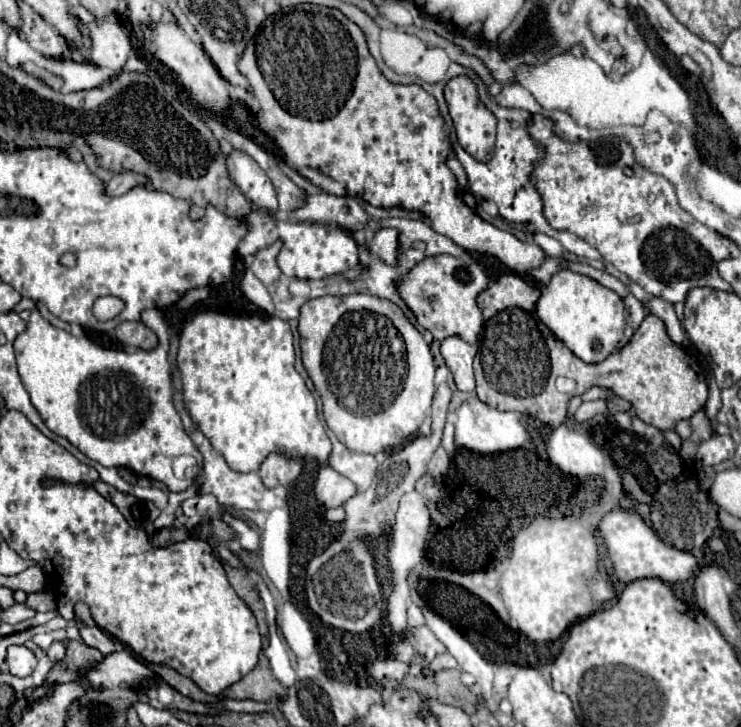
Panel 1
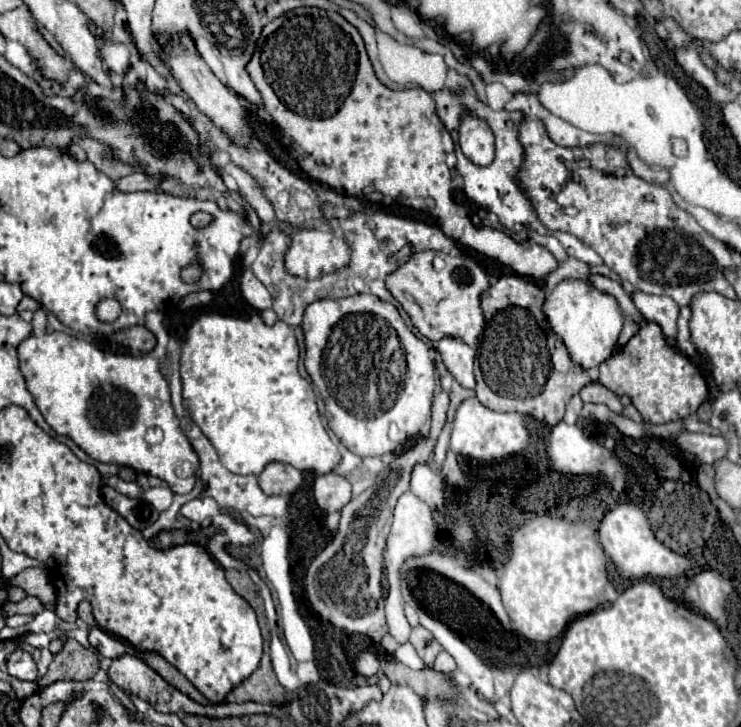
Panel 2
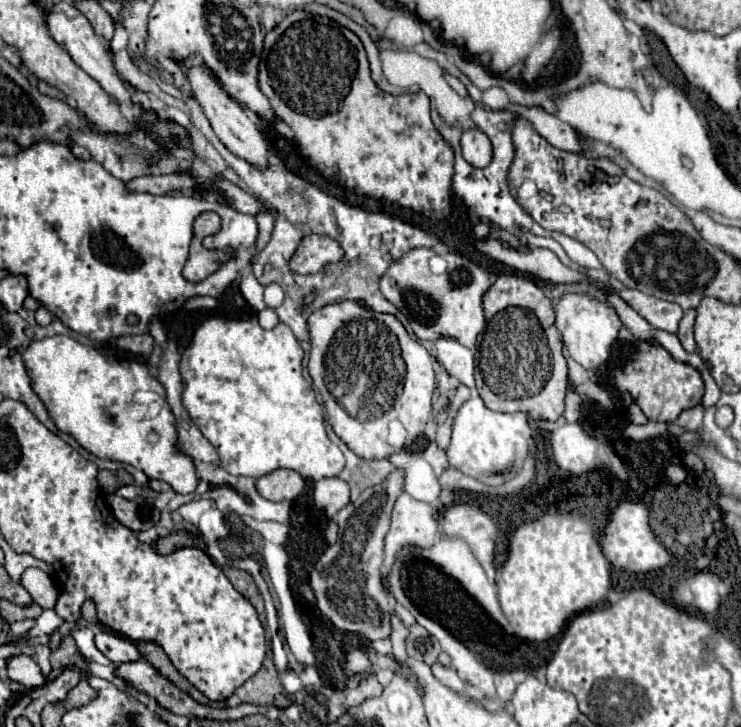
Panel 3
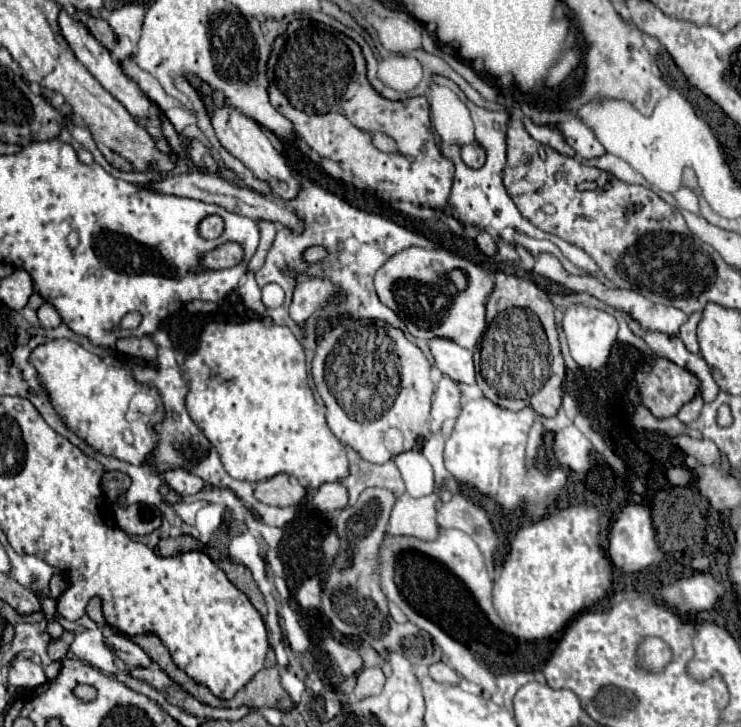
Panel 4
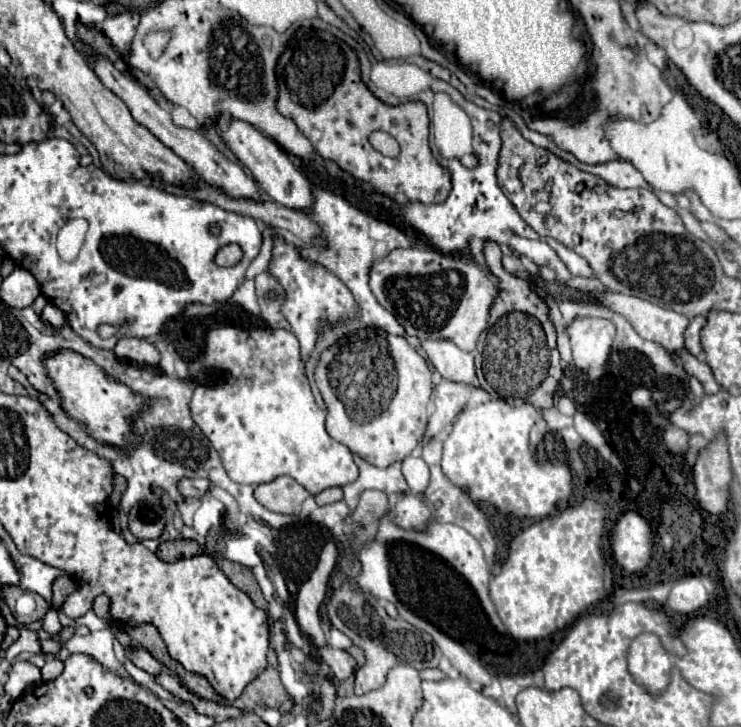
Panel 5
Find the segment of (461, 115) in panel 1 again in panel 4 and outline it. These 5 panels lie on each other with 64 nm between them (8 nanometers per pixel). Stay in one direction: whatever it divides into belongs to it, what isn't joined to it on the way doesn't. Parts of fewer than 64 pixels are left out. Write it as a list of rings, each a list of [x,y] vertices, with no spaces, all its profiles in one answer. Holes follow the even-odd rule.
[[[476,142],[468,144],[468,148],[462,148],[462,160],[470,168],[482,168],[484,160],[486,160],[484,148],[480,148],[480,144],[476,144]]]

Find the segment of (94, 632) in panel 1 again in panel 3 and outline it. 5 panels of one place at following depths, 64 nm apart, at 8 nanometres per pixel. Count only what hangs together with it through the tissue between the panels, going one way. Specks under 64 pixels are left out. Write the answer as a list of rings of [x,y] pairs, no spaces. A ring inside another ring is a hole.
[[[98,632],[96,638],[96,648],[106,656],[110,658],[114,664],[120,664],[120,662],[130,662],[130,660],[140,660],[140,652],[136,648],[136,644],[124,636],[118,636],[118,634],[112,634],[112,632]]]

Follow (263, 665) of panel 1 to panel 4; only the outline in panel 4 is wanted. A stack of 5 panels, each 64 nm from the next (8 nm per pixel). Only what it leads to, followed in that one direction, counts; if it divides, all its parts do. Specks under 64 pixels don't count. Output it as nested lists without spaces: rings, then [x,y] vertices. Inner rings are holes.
[[[268,654],[266,668],[268,670],[260,670],[242,690],[238,690],[236,696],[226,702],[226,706],[228,708],[250,706],[254,710],[262,708],[262,706],[276,706],[280,710],[290,708],[292,702],[290,702],[290,696],[286,694],[286,690],[280,684],[278,670],[270,670],[270,668],[276,668],[274,654]]]

